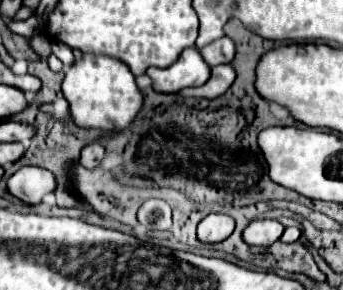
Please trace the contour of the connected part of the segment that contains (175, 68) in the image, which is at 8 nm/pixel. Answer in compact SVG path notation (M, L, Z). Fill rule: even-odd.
M195 47L185 49L171 67L147 69L157 93L179 93L185 87L199 87L209 79L209 73L209 65L203 61L203 57L199 57Z

